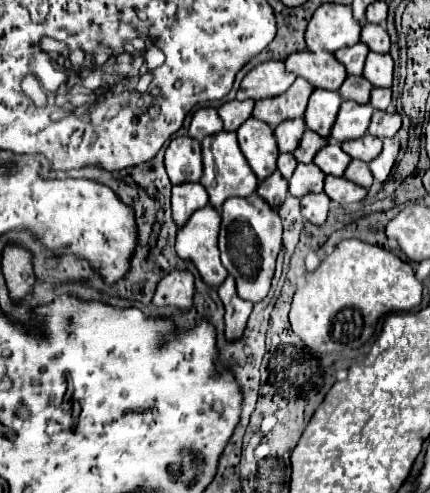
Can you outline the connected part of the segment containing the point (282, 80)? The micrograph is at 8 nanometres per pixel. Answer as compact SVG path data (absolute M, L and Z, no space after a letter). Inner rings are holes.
M264 62L250 70L238 92L238 100L262 100L262 98L274 98L284 94L292 84L296 76L290 74L284 66L284 62Z

